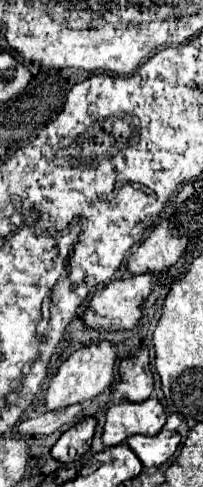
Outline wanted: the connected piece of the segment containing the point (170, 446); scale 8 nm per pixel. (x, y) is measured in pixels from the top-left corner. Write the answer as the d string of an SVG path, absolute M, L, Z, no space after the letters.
M163 428L155 436L131 436L127 438L129 448L137 454L141 464L145 468L159 468L165 464L177 450L181 442L181 436L177 432L171 432Z

